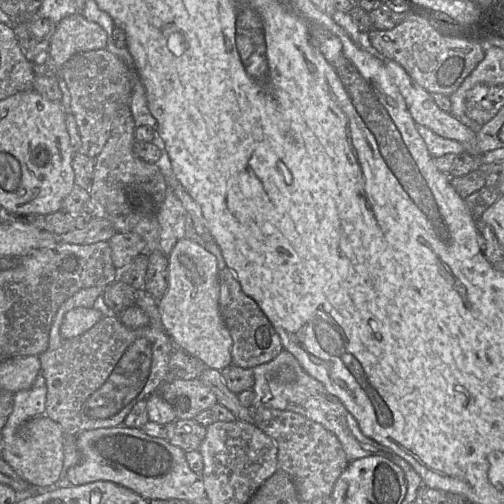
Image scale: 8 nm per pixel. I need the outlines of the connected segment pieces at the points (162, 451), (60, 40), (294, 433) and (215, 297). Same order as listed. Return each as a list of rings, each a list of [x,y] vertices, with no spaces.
[[[112,427],[88,430],[76,436],[81,461],[67,471],[71,486],[80,486],[96,481],[109,481],[126,487],[144,499],[182,499],[193,503],[206,496],[201,475],[193,472],[185,457],[185,451],[162,438],[152,437],[139,428]]]
[[[75,13],[56,24],[49,37],[50,56],[60,69],[77,53],[105,49],[107,34],[95,22],[88,21],[82,14]]]
[[[273,408],[252,410],[252,423],[276,443],[278,469],[290,476],[299,499],[310,503],[316,498],[330,496],[338,477],[349,463],[338,438],[321,424],[292,411]]]
[[[183,237],[177,241],[169,255],[168,285],[158,301],[163,328],[171,337],[175,348],[179,348],[204,362],[210,368],[221,371],[232,365],[232,338],[219,309],[218,262],[203,245]]]

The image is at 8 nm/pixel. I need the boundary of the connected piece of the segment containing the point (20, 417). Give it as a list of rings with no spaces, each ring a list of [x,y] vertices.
[[[40,370],[30,389],[14,394],[13,411],[9,415],[5,427],[1,430],[2,440],[3,436],[13,436],[18,426],[27,420],[46,415],[46,395],[46,383]]]

